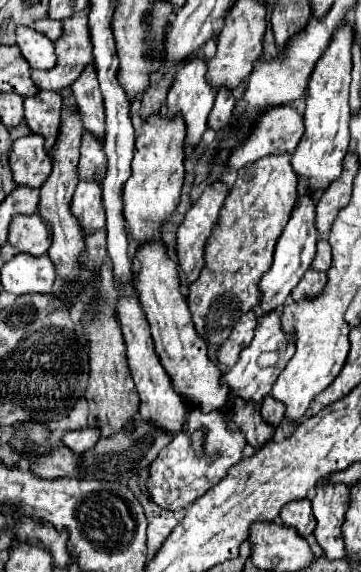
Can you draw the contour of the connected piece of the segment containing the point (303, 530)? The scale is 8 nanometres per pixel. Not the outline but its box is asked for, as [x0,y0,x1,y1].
[280,498,316,538]

